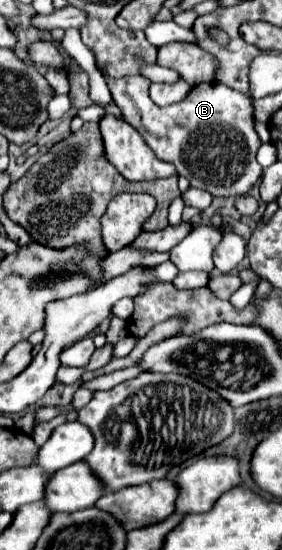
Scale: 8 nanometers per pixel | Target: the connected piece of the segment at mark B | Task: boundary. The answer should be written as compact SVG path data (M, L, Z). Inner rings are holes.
M142 75L112 79L108 87L124 121L142 135L158 159L172 163L178 175L190 181L190 187L204 189L214 197L246 195L260 179L262 167L256 161L256 151L262 143L254 131L250 99L244 93L220 83L200 83L182 101L158 107L148 97L150 81Z

